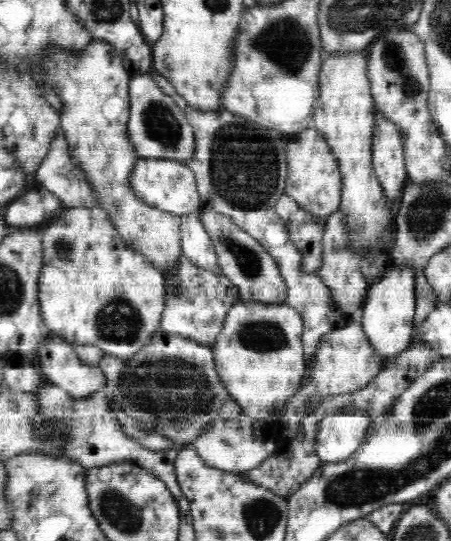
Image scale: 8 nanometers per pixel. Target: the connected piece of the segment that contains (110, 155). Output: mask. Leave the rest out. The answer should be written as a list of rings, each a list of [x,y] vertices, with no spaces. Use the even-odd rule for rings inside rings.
[[[93,40],[80,53],[71,53],[69,49],[52,49],[42,57],[40,72],[44,74],[44,84],[53,88],[62,103],[59,111],[61,128],[69,143],[69,151],[75,157],[78,166],[84,170],[88,183],[95,192],[97,203],[109,217],[109,220],[120,234],[120,238],[142,254],[146,261],[161,270],[164,274],[176,271],[183,256],[181,245],[181,215],[168,213],[152,207],[134,194],[130,188],[130,175],[139,157],[134,152],[134,144],[128,137],[128,119],[130,113],[130,96],[128,83],[131,75],[123,65],[122,58],[116,50],[104,41]]]

